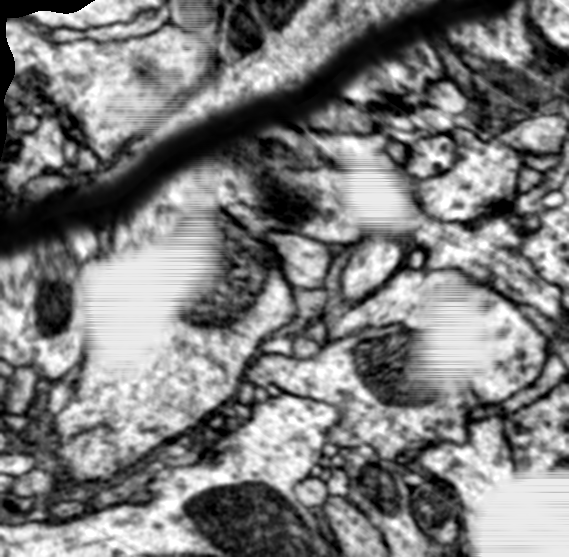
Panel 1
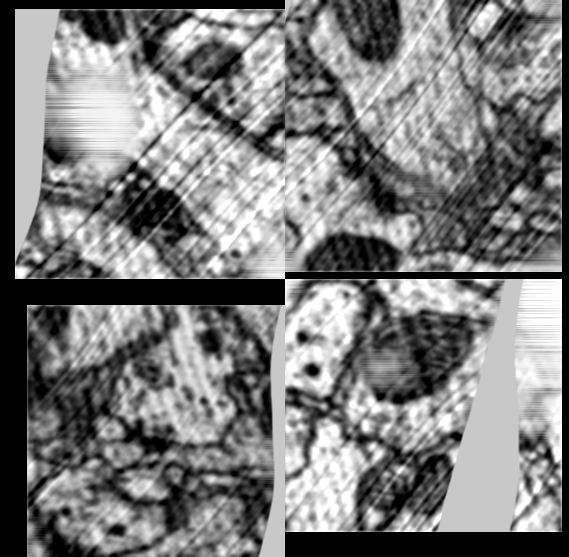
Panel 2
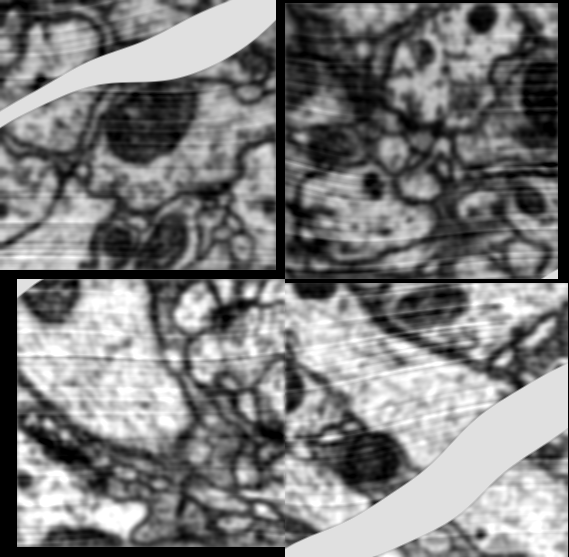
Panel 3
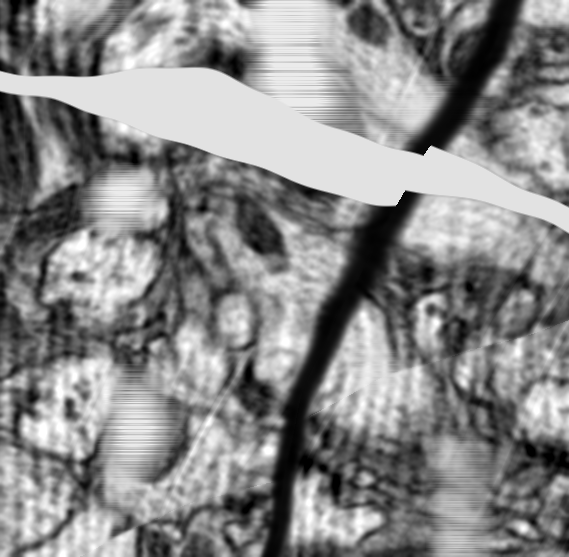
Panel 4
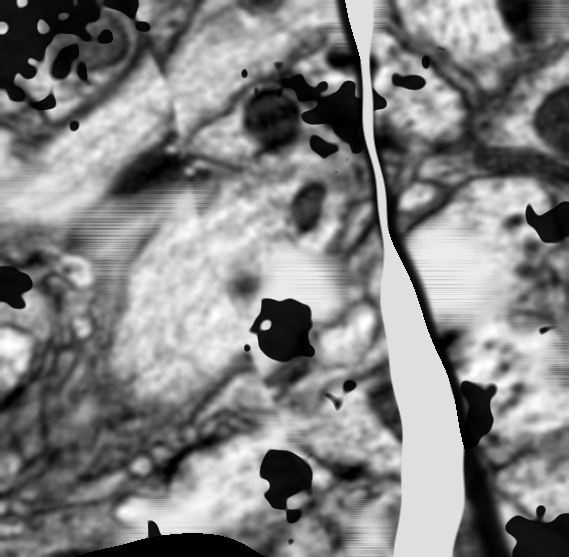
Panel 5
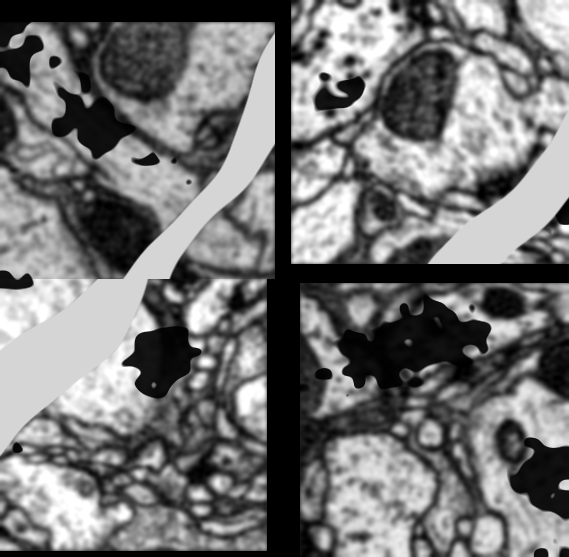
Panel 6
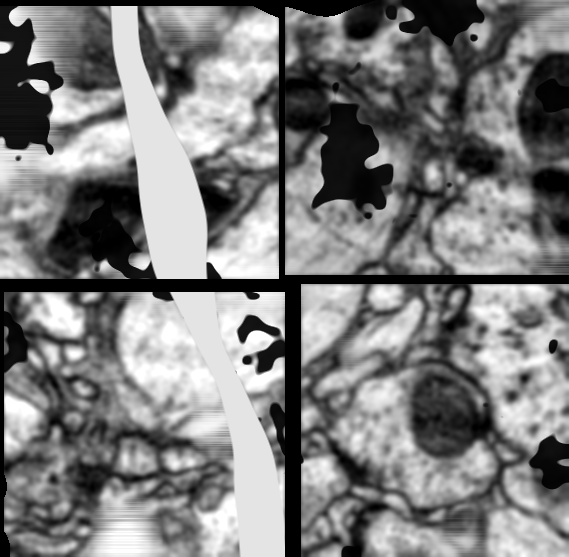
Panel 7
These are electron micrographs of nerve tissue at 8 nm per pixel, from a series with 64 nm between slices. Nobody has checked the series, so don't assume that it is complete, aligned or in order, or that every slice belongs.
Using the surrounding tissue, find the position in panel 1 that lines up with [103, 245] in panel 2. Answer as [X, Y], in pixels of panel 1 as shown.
[197, 184]

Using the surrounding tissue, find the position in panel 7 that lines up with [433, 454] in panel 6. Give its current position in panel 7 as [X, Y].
[432, 203]

